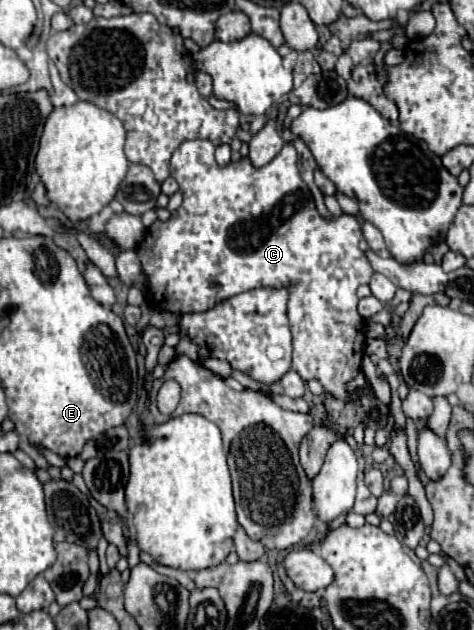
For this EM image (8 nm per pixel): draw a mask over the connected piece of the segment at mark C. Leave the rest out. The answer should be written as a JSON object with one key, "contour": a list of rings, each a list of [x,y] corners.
{"contour":[[[195,139],[195,141],[185,141],[181,143],[181,147],[177,147],[177,151],[173,153],[173,159],[171,159],[171,175],[175,177],[175,181],[179,183],[181,187],[181,193],[183,193],[183,203],[177,211],[171,213],[171,217],[167,221],[155,221],[151,227],[147,227],[147,235],[145,239],[137,245],[137,255],[139,255],[139,261],[141,261],[141,267],[143,267],[143,273],[147,277],[147,301],[153,309],[159,309],[159,311],[169,311],[169,313],[175,313],[175,315],[185,315],[185,313],[199,313],[199,311],[207,311],[209,307],[213,307],[215,303],[221,303],[237,293],[243,293],[243,291],[249,291],[249,289],[257,289],[257,287],[285,287],[291,295],[291,303],[289,303],[289,309],[287,309],[287,315],[289,315],[289,327],[291,327],[291,337],[293,337],[293,369],[305,379],[305,381],[311,381],[311,379],[317,379],[323,389],[333,395],[335,399],[341,399],[343,403],[353,403],[357,401],[361,395],[363,395],[363,389],[355,389],[353,393],[347,391],[347,385],[359,375],[361,371],[361,359],[363,359],[363,341],[365,341],[365,325],[363,325],[363,317],[357,313],[357,287],[361,283],[369,283],[371,275],[373,275],[373,269],[369,265],[369,259],[365,257],[365,253],[359,249],[359,241],[363,237],[361,233],[361,223],[357,221],[351,221],[347,217],[331,217],[331,219],[325,219],[319,215],[317,207],[315,207],[315,201],[313,201],[313,195],[309,191],[309,187],[303,183],[301,179],[301,173],[299,173],[299,167],[297,167],[297,151],[293,147],[293,143],[287,143],[281,153],[267,165],[263,167],[253,167],[249,157],[241,157],[239,161],[231,161],[229,165],[221,167],[217,165],[215,161],[215,149],[213,149],[213,143],[209,141],[201,141],[201,139]]]}

